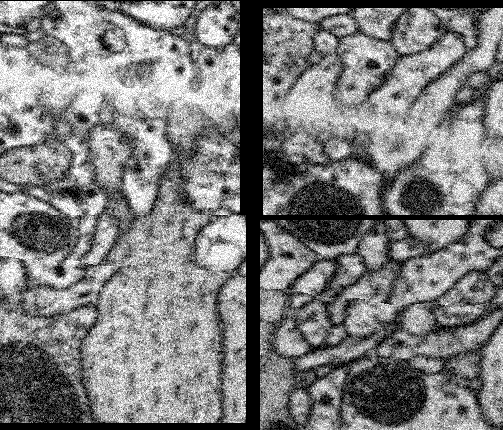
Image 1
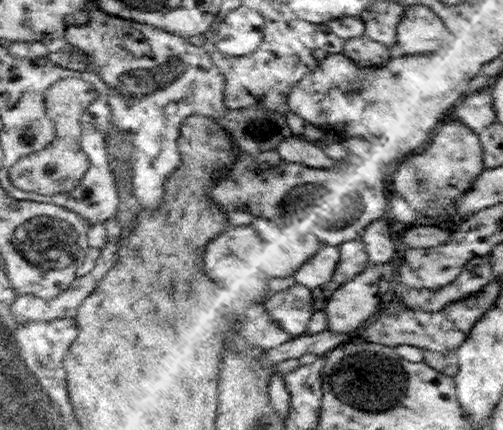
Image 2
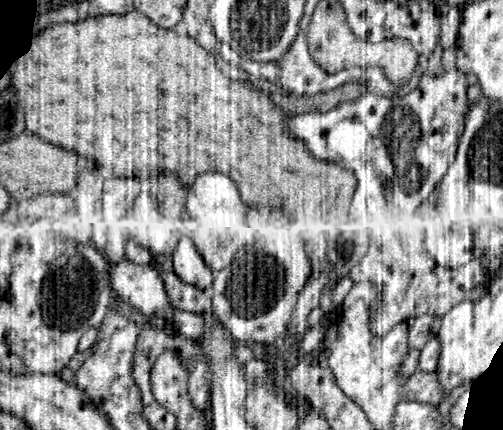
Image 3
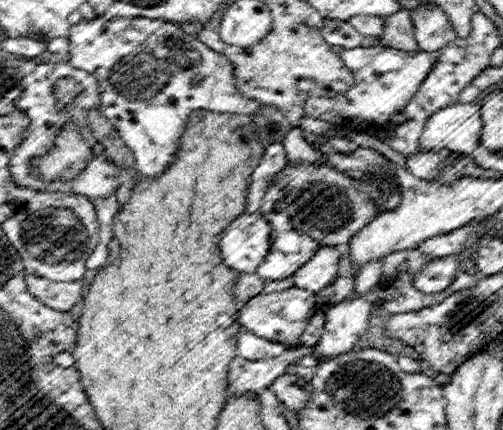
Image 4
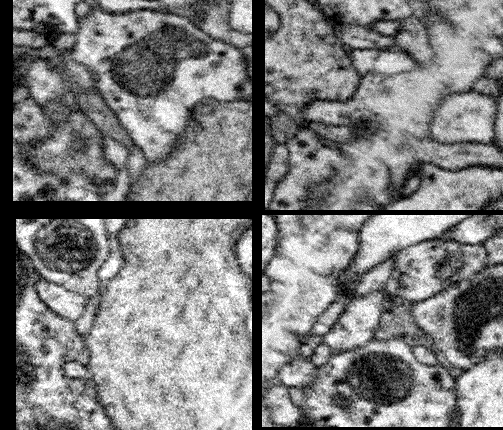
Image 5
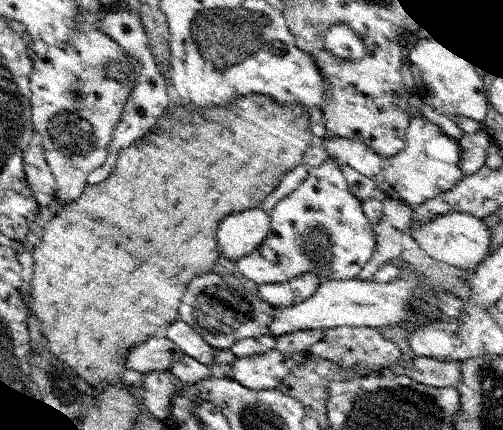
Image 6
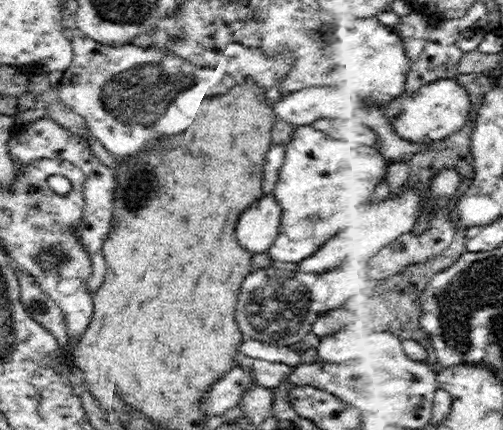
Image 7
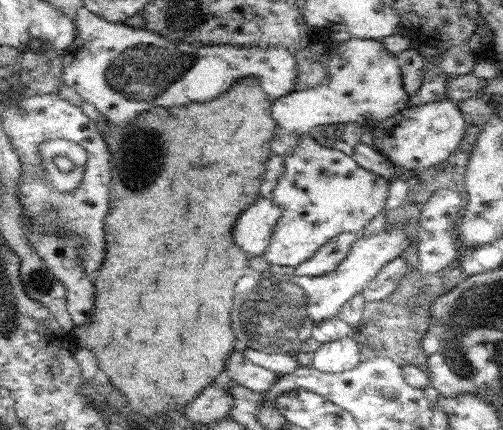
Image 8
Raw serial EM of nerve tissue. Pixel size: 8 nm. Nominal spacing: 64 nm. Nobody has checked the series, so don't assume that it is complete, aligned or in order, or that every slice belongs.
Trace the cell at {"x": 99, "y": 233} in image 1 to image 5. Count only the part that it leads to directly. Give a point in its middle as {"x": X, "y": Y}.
{"x": 70, "y": 305}

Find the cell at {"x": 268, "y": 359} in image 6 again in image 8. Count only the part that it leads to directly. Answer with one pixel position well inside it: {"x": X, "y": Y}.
{"x": 339, "y": 356}

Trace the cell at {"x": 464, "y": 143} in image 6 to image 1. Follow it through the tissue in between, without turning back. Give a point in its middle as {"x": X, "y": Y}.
{"x": 377, "y": 14}

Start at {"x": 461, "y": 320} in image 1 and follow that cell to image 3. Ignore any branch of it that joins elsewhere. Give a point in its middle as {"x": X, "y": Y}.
{"x": 151, "y": 342}

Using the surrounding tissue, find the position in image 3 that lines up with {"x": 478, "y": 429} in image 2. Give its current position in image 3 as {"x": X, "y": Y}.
{"x": 3, "y": 392}

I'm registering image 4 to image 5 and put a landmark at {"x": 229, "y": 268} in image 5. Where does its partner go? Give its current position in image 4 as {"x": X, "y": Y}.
{"x": 219, "y": 258}

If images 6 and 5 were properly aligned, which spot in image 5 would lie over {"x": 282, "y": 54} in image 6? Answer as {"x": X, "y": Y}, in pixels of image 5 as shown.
{"x": 203, "y": 53}

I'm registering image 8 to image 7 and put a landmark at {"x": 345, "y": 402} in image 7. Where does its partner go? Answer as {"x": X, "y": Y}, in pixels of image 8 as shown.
{"x": 340, "y": 408}

